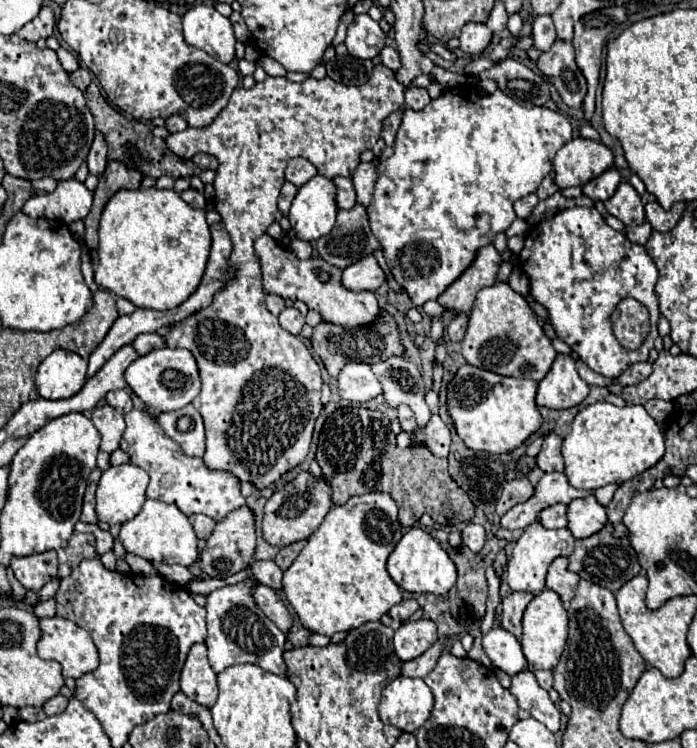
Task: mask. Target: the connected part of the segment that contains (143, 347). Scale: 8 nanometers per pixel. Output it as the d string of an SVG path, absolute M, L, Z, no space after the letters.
M152 332L152 334L140 334L132 342L132 346L136 346L136 350L138 350L140 356L144 356L144 354L148 354L154 348L164 348L166 346L166 340L164 340L164 336L156 334L156 332Z

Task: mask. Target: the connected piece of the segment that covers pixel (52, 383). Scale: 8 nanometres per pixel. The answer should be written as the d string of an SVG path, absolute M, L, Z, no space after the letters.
M54 350L42 360L36 372L36 386L42 398L60 400L76 394L86 382L86 360L68 350Z

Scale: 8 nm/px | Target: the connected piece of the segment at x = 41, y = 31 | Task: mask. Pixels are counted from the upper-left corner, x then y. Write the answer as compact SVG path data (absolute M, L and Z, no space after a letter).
M42 6L42 8L40 8L40 14L38 14L32 22L28 22L28 26L24 26L24 28L18 32L18 36L24 38L24 40L28 40L28 42L36 42L36 40L40 40L40 38L52 36L54 24L56 24L56 20L54 20L52 10L50 10L48 6Z

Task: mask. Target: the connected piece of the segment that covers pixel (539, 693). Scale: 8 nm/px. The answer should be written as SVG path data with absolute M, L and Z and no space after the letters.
M522 670L512 676L510 692L516 696L518 706L528 710L532 718L540 720L550 732L560 730L560 708L550 700L548 692L538 684L532 670Z

